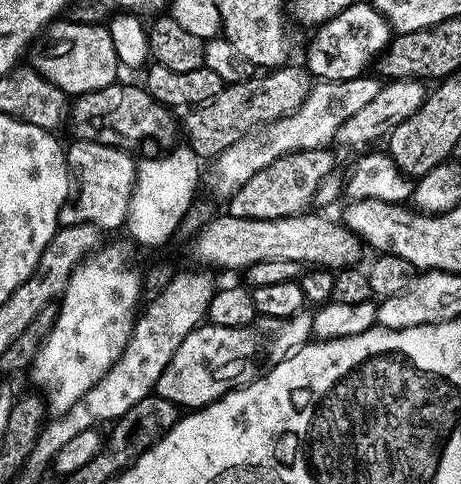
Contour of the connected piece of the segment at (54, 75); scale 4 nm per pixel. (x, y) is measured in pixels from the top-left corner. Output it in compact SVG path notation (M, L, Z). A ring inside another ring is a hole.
M55 20L44 29L30 51L29 64L45 80L57 84L68 96L88 94L116 85L121 60L113 52L113 40L106 25L90 26L84 22Z

